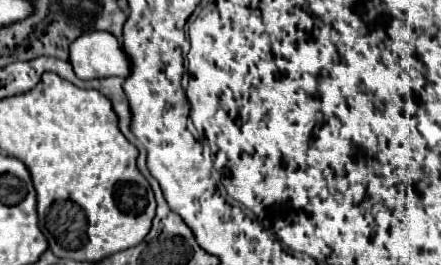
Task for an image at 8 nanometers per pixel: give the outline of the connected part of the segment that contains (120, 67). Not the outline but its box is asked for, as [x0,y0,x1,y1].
[70,32,130,80]

